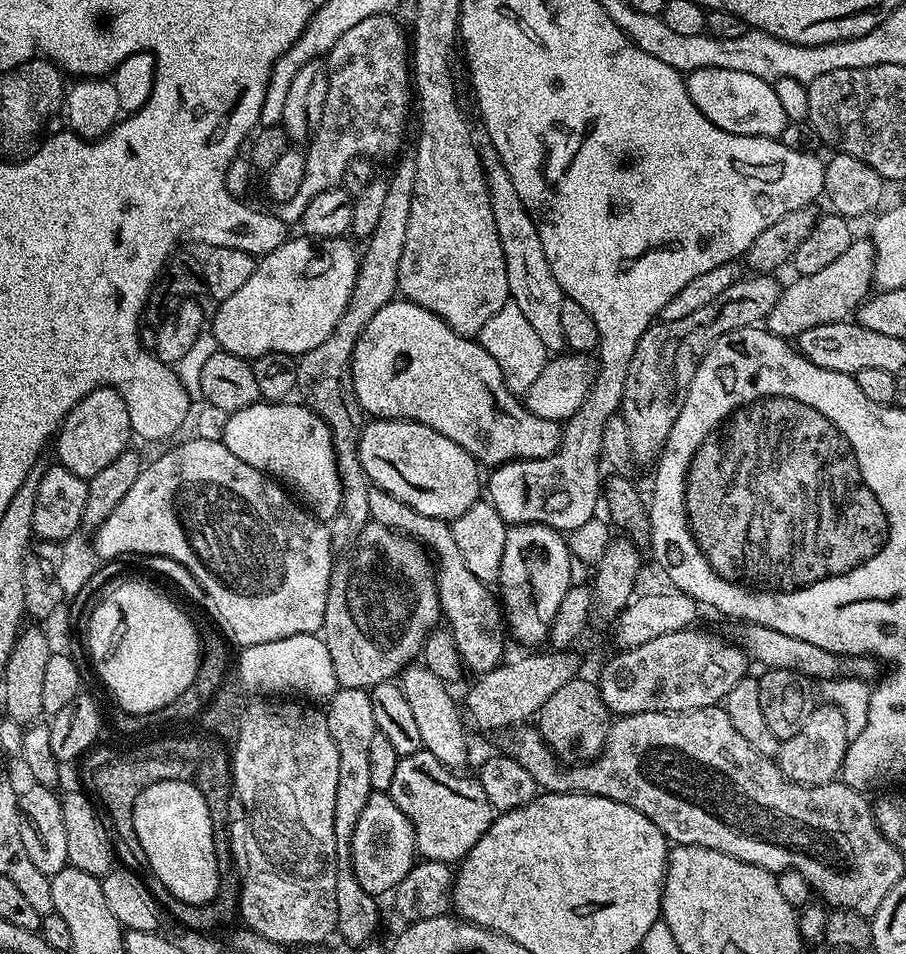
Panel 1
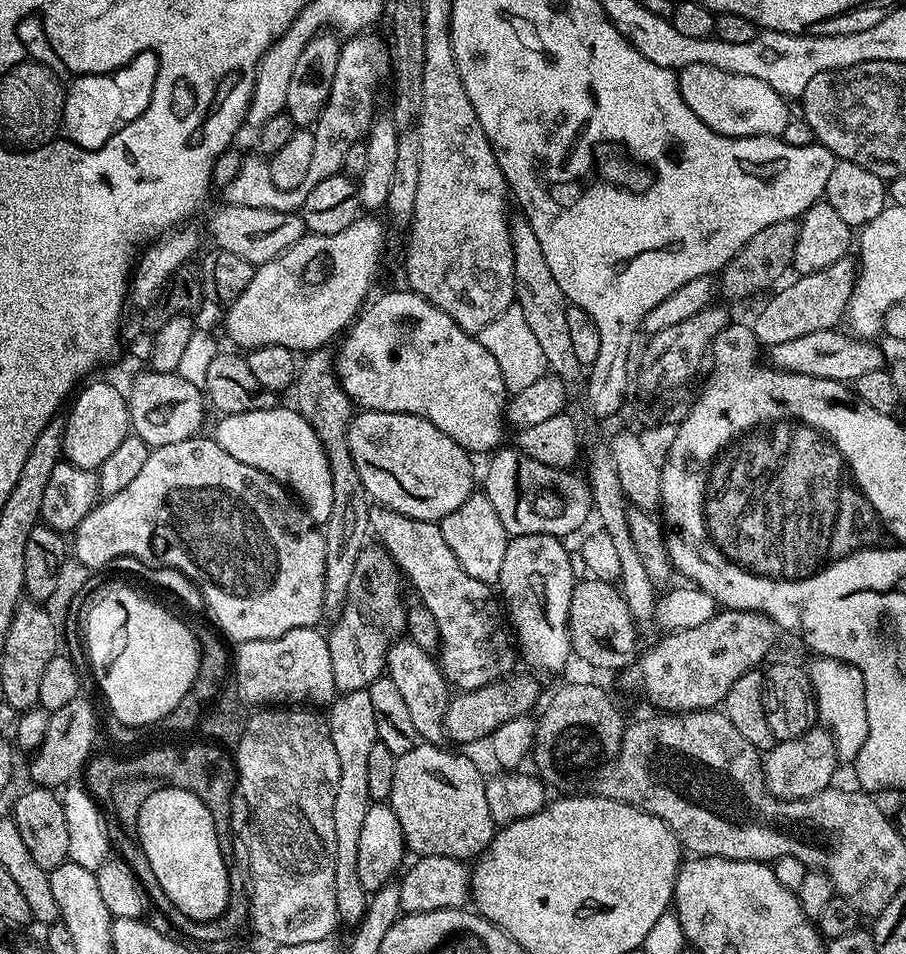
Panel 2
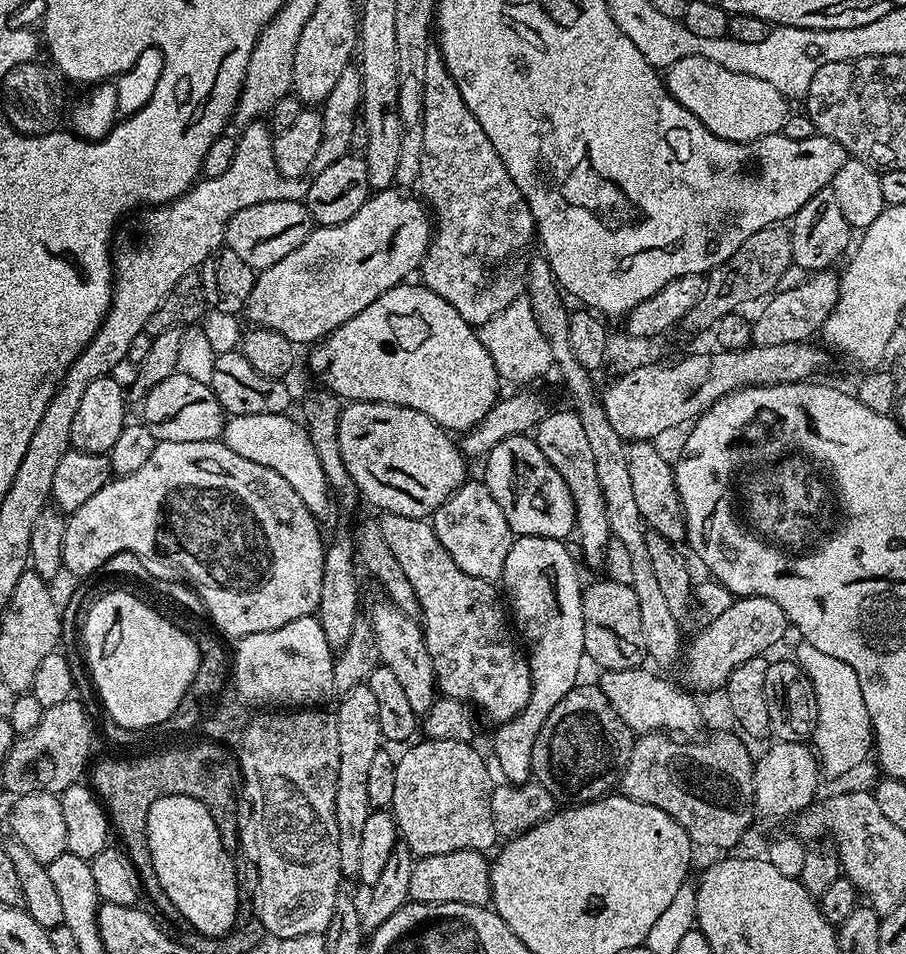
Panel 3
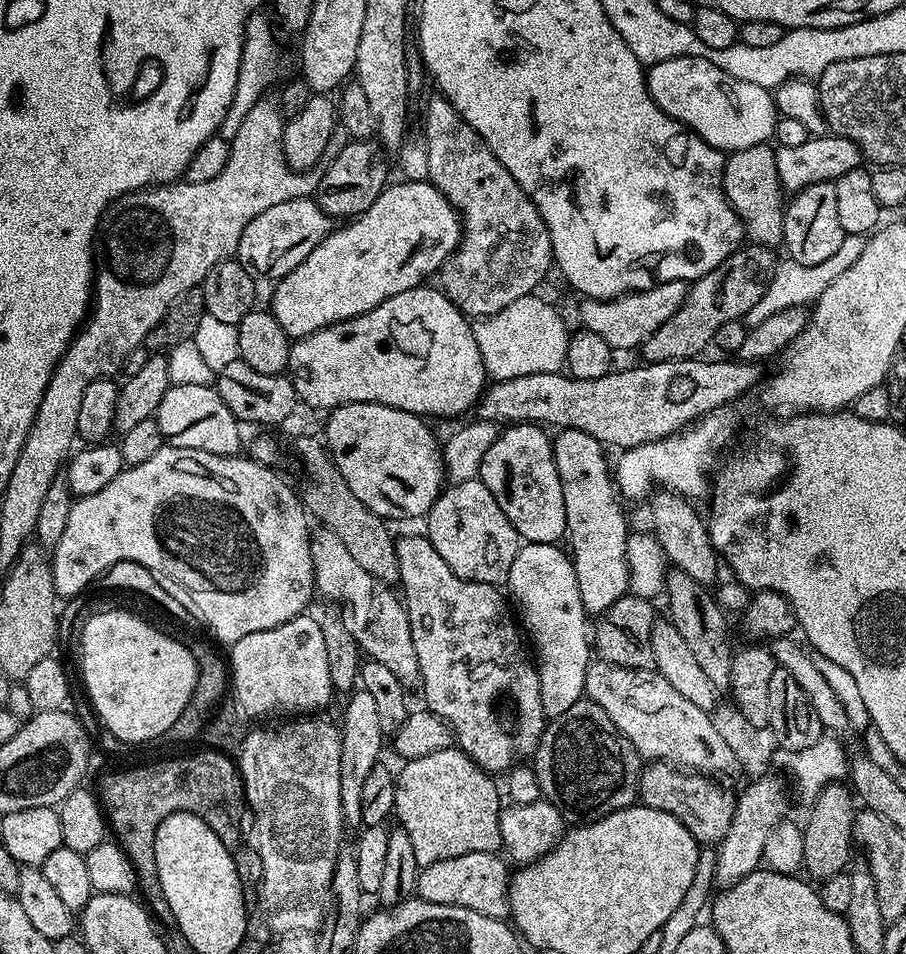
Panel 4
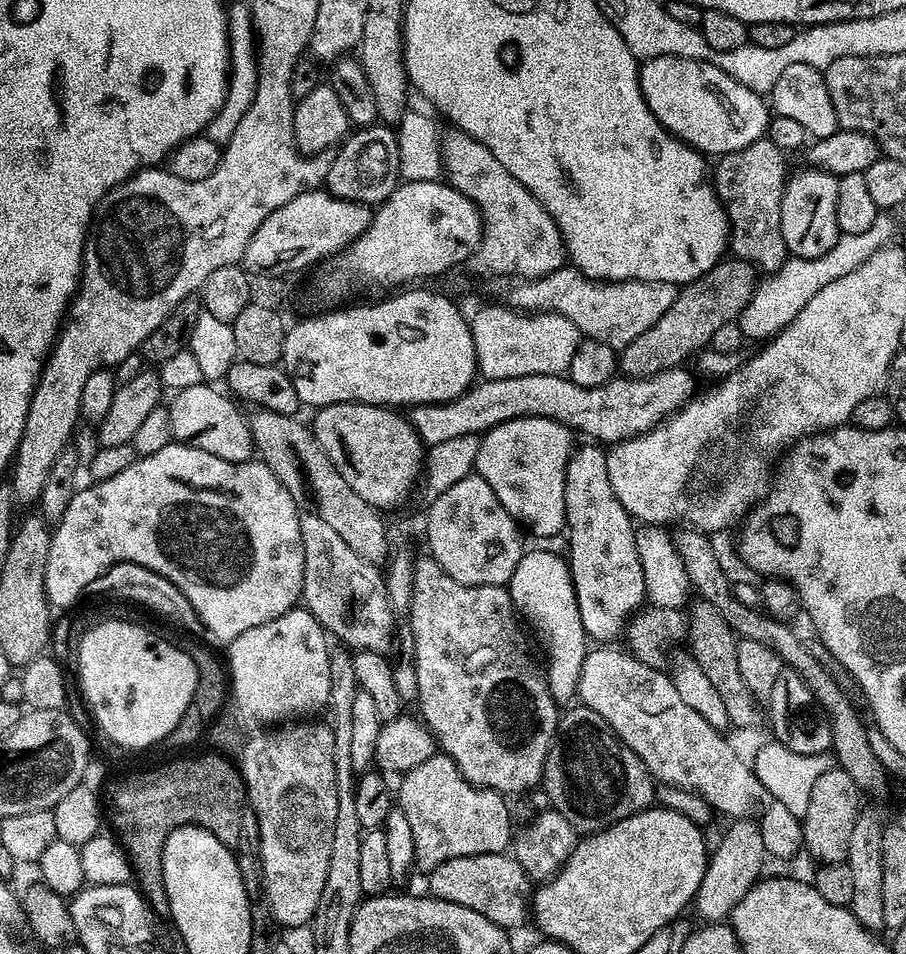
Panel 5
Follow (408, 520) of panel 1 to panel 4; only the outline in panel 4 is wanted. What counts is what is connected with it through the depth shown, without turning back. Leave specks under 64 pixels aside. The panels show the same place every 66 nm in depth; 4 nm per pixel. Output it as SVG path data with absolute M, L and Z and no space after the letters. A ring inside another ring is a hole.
M427 535L400 536L395 543L400 571L398 584L400 588L404 587L404 607L408 609L414 651L418 653L427 711L441 716L448 723L460 751L465 752L477 766L489 774L507 773L513 766L527 761L524 760L527 756L528 759L535 757L546 723L540 674L537 665L533 661L531 664L524 653L521 629L514 616L512 621L508 613L509 601L495 584L479 584L458 578L458 574L446 566L442 554L434 550Z

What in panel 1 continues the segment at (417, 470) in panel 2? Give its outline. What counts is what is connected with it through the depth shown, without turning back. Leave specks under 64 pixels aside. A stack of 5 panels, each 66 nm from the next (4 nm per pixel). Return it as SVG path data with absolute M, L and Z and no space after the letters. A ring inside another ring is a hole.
M372 418L360 429L360 461L362 470L366 470L369 481L375 487L390 494L398 502L406 502L418 514L426 514L430 518L447 520L458 519L470 506L474 506L482 496L481 465L475 456L471 456L458 442L450 442L446 434L438 434L438 430L430 430L430 426L422 426L413 420L382 420Z

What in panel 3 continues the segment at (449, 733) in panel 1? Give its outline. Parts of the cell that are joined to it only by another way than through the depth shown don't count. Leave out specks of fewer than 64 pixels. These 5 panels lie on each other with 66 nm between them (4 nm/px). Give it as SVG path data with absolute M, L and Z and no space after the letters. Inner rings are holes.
M391 606L376 608L372 612L372 624L370 623L372 639L376 641L376 655L379 663L385 668L394 670L407 701L410 702L410 710L418 714L429 712L438 698L436 675L434 666L430 662L430 654L424 645L424 634L421 625Z

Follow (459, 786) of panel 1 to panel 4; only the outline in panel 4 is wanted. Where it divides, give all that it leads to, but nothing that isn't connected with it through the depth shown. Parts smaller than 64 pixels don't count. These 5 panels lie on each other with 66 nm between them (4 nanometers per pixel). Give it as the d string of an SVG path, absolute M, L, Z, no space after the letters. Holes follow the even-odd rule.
M453 746L446 750L434 750L434 754L426 754L424 758L414 758L407 761L403 765L404 769L398 772L396 776L396 810L394 813L399 827L406 830L406 834L410 834L410 842L414 846L414 858L420 865L433 864L439 860L446 858L458 858L458 854L474 854L475 852L495 852L501 851L502 845L500 843L500 809L502 801L500 801L500 792L496 789L496 784L491 775L485 772L484 769L472 761L465 752L460 751L459 747Z

